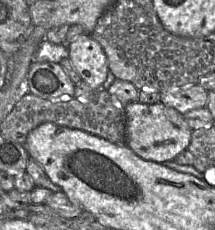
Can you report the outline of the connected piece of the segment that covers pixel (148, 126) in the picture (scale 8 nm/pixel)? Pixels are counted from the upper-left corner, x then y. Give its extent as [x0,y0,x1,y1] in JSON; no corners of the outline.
[125,102,192,163]

